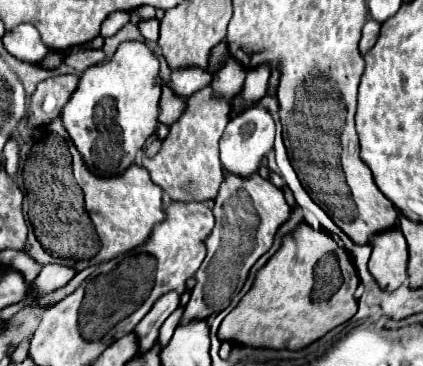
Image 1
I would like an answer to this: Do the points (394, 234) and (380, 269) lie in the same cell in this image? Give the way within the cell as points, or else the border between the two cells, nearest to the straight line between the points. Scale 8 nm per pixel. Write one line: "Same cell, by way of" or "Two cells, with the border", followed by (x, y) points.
Same cell, by way of (383, 258)

